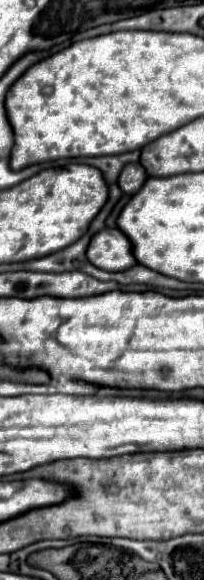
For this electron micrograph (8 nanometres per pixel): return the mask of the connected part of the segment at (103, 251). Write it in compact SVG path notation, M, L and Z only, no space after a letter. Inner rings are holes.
M106 228L98 232L92 238L86 256L94 266L110 272L128 270L136 264L136 258L132 254L132 244L128 236L118 228Z

